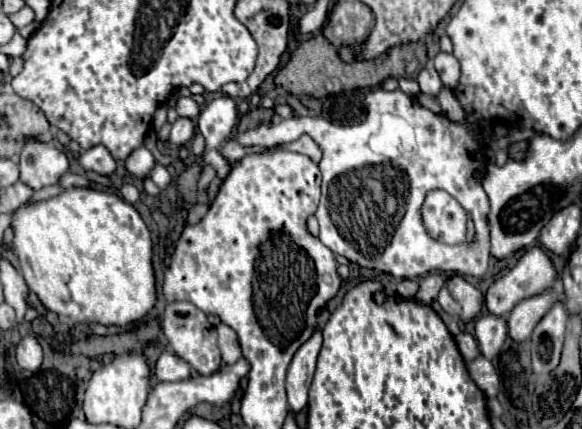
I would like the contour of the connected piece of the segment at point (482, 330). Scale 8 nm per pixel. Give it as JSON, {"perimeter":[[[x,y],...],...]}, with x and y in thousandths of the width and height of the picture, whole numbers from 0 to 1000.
{"perimeter":[[[851,732],[826,737],[816,751],[816,788],[820,788],[823,816],[833,834],[844,839],[857,825],[857,816],[868,797],[868,760],[871,760],[871,746],[861,737],[851,737]]]}

